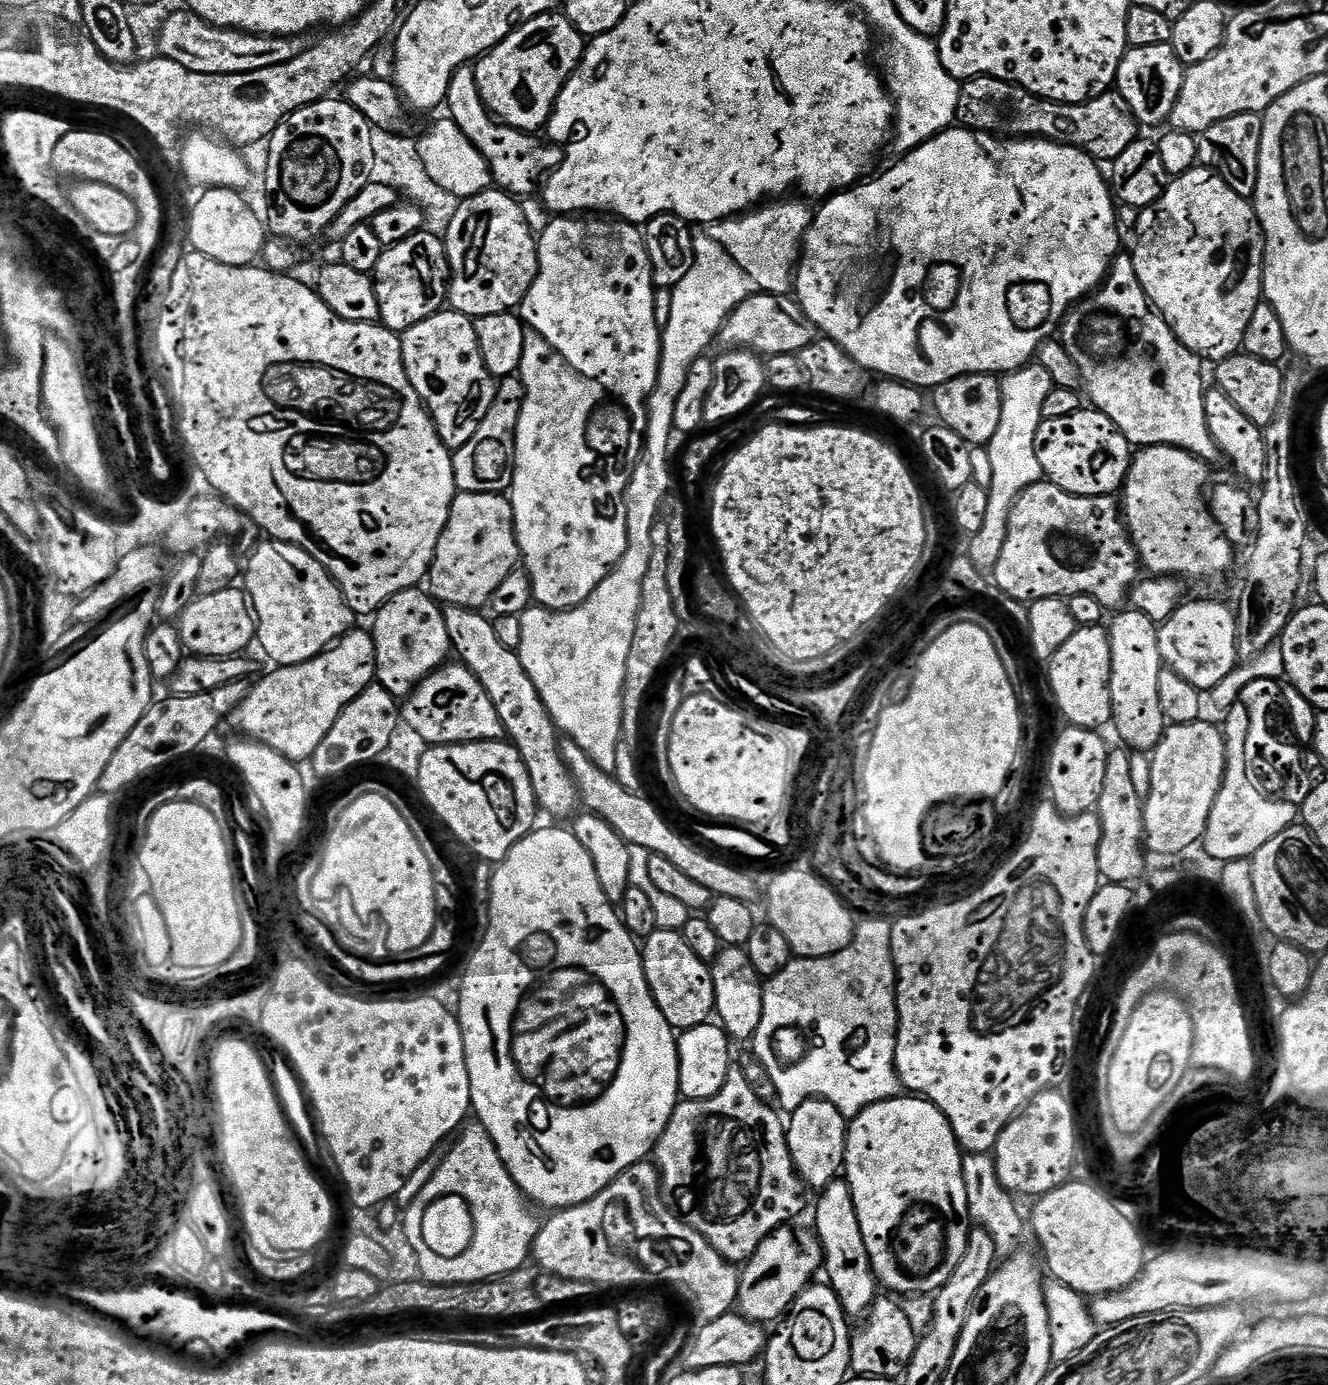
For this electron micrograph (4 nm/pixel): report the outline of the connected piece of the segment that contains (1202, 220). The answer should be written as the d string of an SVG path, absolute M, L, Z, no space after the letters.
M1197 166L1186 174L1175 177L1169 183L1167 190L1149 208L1143 209L1137 216L1140 217L1136 220L1136 249L1131 249L1130 255L1134 262L1134 274L1138 274L1138 282L1153 308L1168 323L1170 330L1174 330L1182 346L1189 348L1195 356L1200 357L1201 361L1219 362L1237 355L1243 349L1250 318L1254 318L1254 310L1261 304L1264 294L1264 231L1258 222L1255 203L1249 197L1230 190L1228 183L1215 168Z

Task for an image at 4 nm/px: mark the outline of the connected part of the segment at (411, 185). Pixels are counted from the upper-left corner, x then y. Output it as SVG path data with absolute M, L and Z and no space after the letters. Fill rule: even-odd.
M373 126L371 146L373 146L374 169L372 169L370 181L395 188L400 187L404 194L405 192L410 194L409 197L423 210L423 231L441 238L446 236L461 199L454 194L450 194L449 191L443 190L426 174L425 167L419 162L416 140L407 135L400 136Z

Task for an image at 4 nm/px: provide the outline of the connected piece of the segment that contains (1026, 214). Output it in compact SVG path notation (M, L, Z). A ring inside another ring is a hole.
M959 126L939 132L899 159L881 176L873 175L829 196L821 208L815 209L796 270L794 296L800 309L808 315L812 325L833 340L865 373L877 372L877 377L901 380L921 390L937 388L942 382L950 382L950 378L962 378L966 374L1007 374L1033 363L1040 345L1057 335L1074 304L1092 295L1104 283L1112 271L1112 263L1121 255L1120 228L1116 225L1118 204L1105 173L1104 176L1100 173L1101 165L1082 150L1056 144L1053 140L1001 138Z

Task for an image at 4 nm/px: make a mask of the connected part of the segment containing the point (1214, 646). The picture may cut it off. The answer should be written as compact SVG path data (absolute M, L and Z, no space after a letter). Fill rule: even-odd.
M1192 600L1180 607L1158 628L1160 659L1173 668L1190 686L1211 690L1238 666L1236 613L1216 600Z

